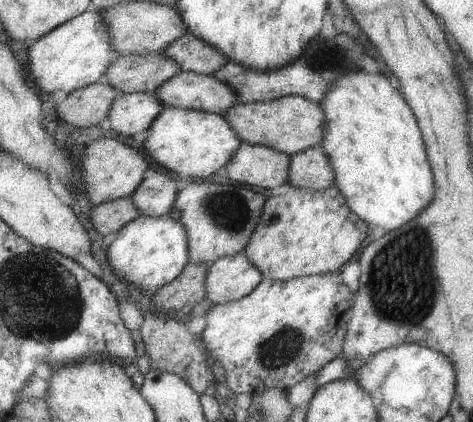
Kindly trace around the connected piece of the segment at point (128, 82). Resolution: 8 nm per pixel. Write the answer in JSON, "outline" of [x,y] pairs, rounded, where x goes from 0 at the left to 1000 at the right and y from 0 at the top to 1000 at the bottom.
{"outline":[[[349,126],[256,130],[226,161],[220,187],[252,218],[328,220],[328,213],[385,168],[383,152]]]}

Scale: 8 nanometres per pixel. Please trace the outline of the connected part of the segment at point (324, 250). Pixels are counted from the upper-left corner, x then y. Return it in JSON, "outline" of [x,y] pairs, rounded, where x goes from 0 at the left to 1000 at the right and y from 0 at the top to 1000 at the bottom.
{"outline":[[[712,438],[681,453],[636,450],[613,441],[603,460],[567,469],[552,526],[518,595],[526,616],[552,637],[556,654],[581,668],[607,668],[638,654],[679,654],[693,645],[719,642],[727,628],[755,611],[784,538],[774,521],[742,498]]]}

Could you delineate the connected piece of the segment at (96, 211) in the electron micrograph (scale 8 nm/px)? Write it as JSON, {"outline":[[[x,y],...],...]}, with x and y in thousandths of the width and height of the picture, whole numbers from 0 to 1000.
{"outline":[[[264,467],[235,479],[220,479],[199,491],[188,512],[195,538],[214,559],[252,550],[266,531],[300,509],[281,467]]]}

